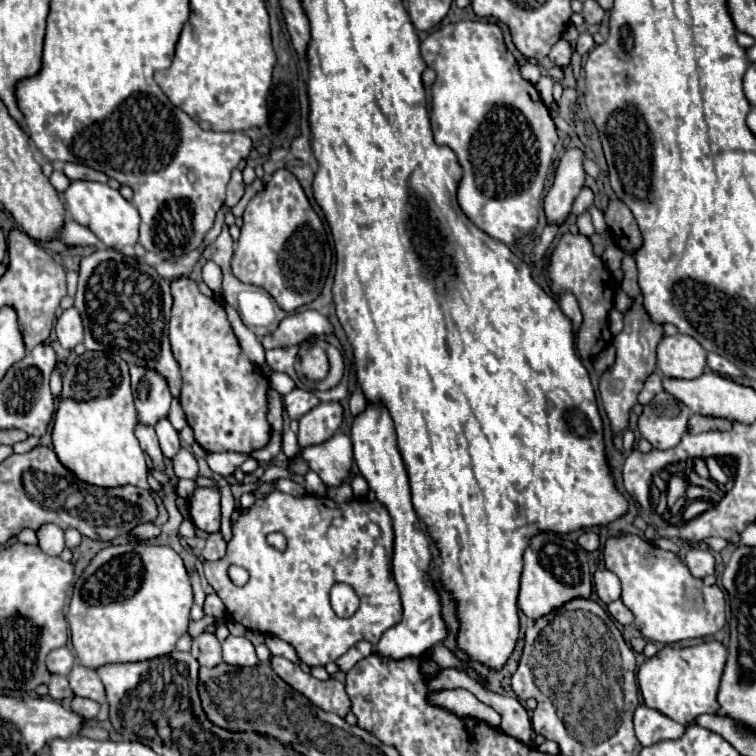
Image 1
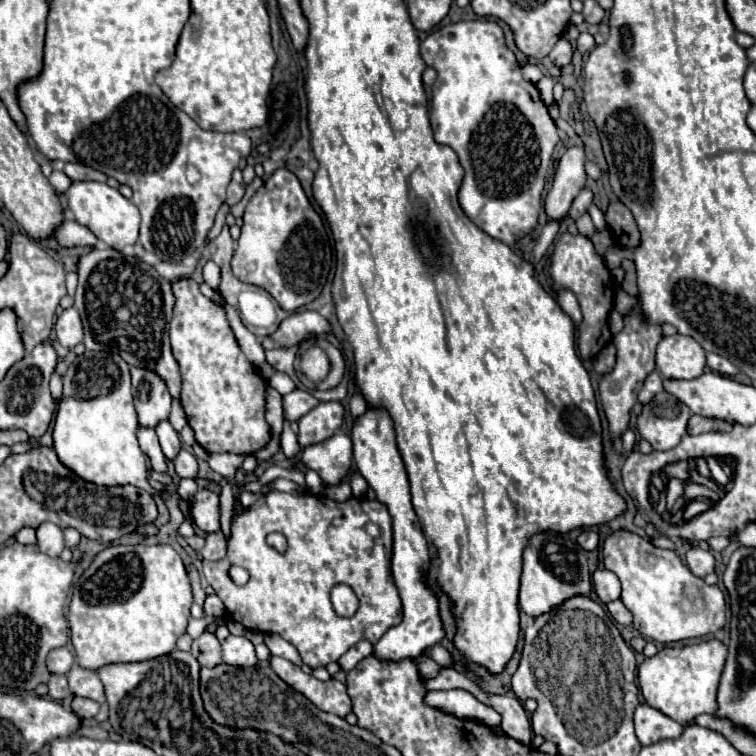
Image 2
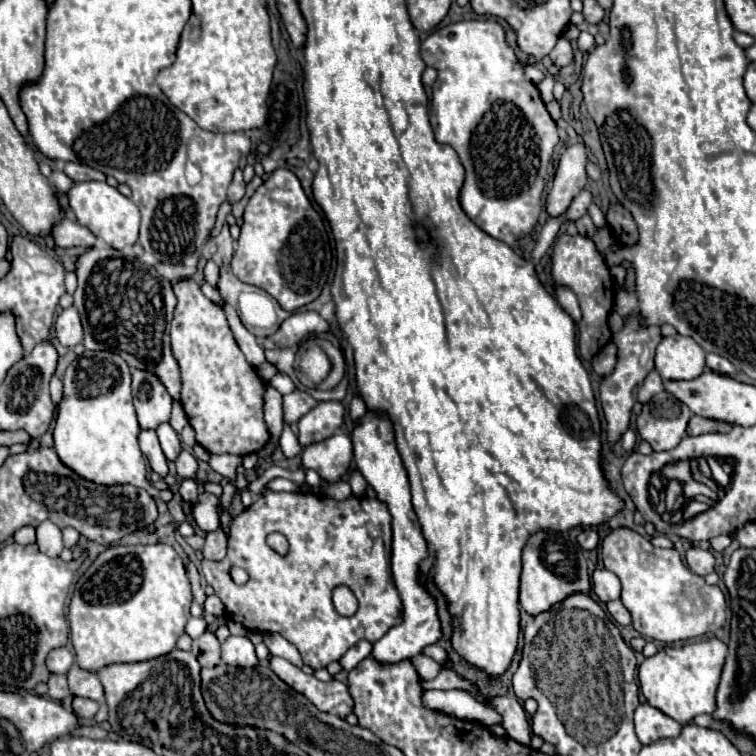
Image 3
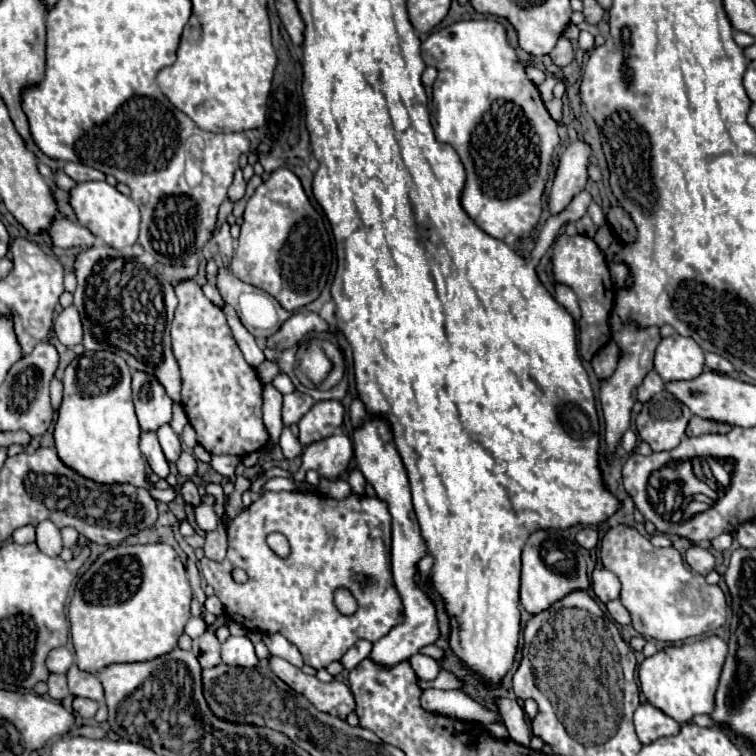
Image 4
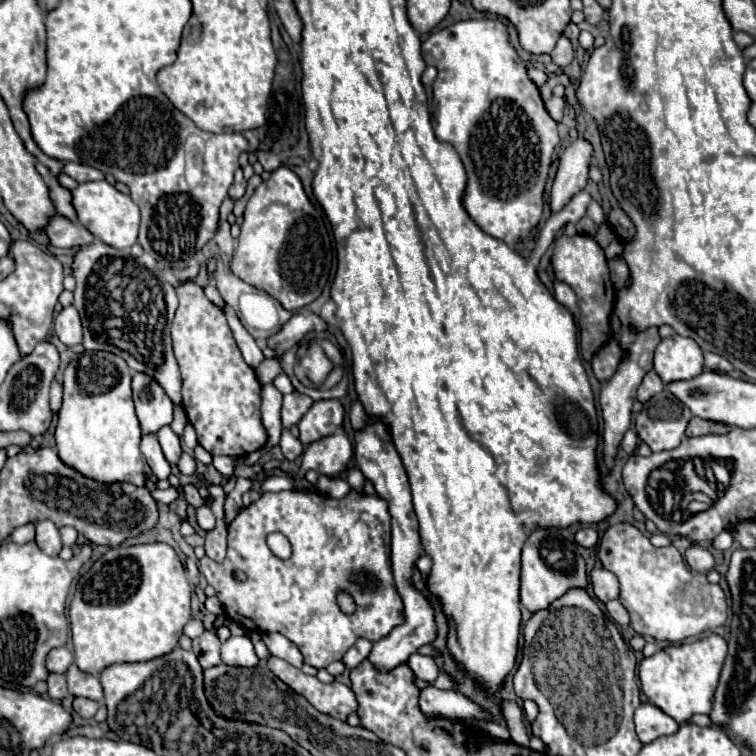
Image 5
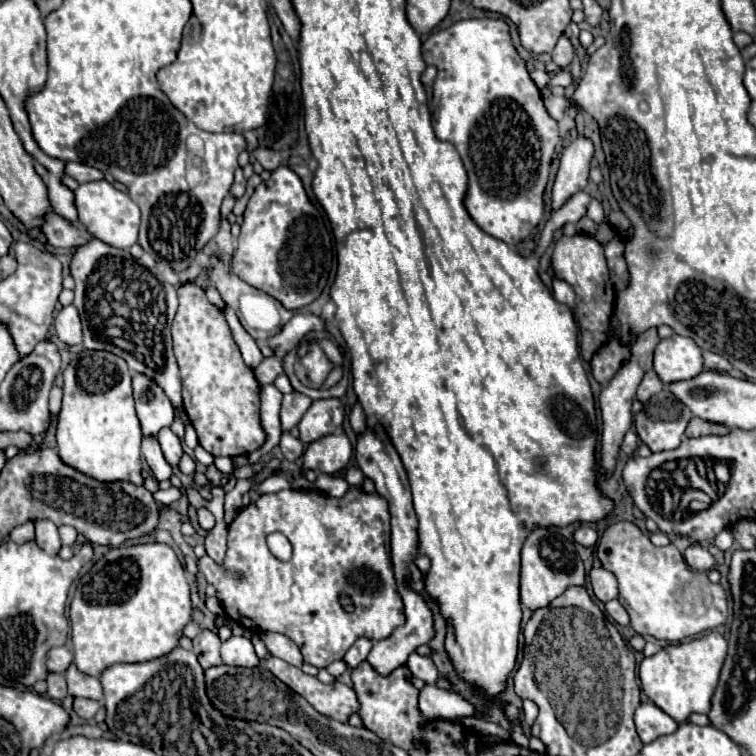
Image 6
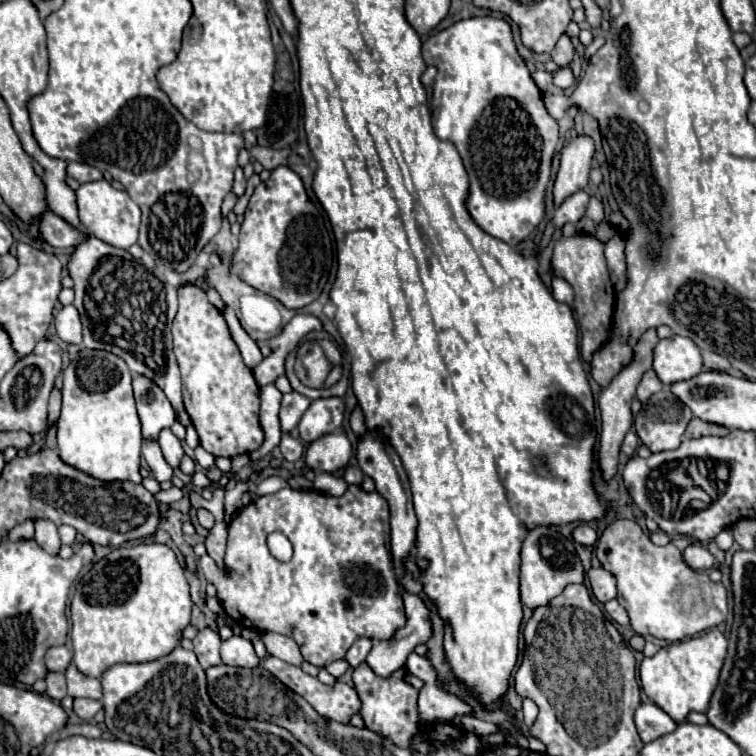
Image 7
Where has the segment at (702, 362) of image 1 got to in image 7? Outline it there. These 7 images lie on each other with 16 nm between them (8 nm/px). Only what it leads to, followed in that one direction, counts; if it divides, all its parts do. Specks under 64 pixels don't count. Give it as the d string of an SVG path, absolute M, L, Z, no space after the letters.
M684 336L660 340L654 348L654 372L664 386L690 380L702 370L702 356L696 344Z

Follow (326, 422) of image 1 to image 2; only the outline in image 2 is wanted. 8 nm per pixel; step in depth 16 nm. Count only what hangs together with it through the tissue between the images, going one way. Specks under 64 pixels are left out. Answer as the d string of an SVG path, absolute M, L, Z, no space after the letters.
M318 402L318 406L312 408L308 414L304 414L298 422L300 446L318 444L330 438L340 428L342 416L344 416L344 408L340 402Z

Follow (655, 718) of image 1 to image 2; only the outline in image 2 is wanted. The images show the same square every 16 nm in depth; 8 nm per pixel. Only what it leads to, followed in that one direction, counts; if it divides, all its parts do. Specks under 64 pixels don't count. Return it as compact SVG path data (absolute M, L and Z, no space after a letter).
M640 704L634 712L634 726L636 726L636 736L642 742L642 746L654 744L662 738L678 738L682 734L682 724L676 720L668 718L660 710Z

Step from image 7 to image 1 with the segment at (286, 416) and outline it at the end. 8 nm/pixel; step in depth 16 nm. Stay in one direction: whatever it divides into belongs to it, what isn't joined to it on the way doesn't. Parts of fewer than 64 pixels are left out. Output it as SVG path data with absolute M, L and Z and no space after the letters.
M294 388L290 394L284 396L284 408L286 408L286 414L290 420L298 420L302 418L306 412L310 412L316 404L320 404L320 400L308 392L308 390L300 390L300 388Z

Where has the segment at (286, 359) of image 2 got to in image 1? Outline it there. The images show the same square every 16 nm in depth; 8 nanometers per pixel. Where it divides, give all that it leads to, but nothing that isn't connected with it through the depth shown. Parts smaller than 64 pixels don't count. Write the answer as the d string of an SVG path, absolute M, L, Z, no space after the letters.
M292 346L292 348L266 350L265 359L272 370L288 374L300 388L304 388L302 382L296 378L296 372L294 372L294 358L296 358L296 350L294 350L294 348L296 348L296 346Z

